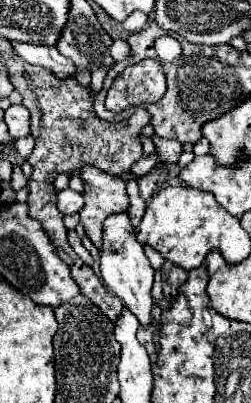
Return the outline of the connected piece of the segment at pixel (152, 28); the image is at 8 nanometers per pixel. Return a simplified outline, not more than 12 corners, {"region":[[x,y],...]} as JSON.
{"region":[[154,21],[128,37],[132,53],[122,63],[158,61],[154,39],[166,35]]}

